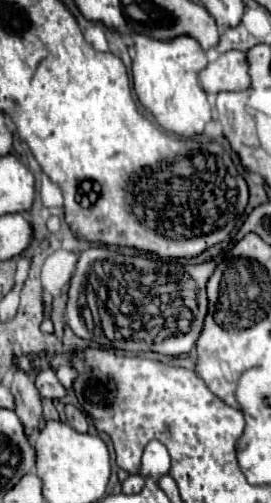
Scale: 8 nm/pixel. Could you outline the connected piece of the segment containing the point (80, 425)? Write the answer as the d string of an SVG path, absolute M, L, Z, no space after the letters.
M65 405L65 413L67 413L67 421L69 425L73 425L73 429L77 429L79 433L87 431L87 421L81 409L77 409L75 405Z

